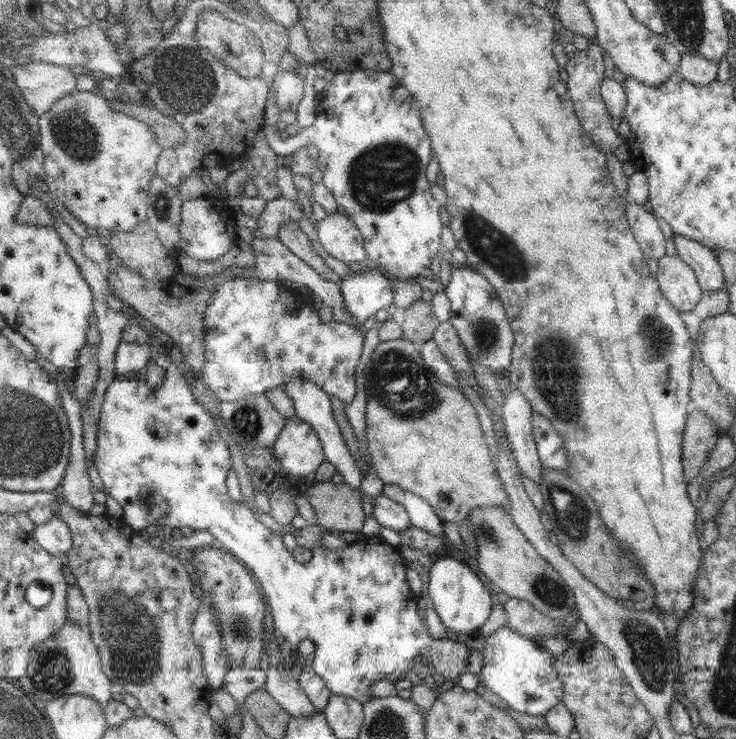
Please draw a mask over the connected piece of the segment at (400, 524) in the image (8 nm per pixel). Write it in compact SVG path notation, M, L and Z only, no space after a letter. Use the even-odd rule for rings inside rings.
M383 494L372 499L372 505L373 518L381 527L392 529L398 534L403 530L411 529L410 515L399 502Z

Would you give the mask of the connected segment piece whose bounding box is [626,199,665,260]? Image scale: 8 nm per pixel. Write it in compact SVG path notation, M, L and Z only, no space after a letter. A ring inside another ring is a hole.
M628 200L626 204L626 217L634 238L642 247L643 254L651 260L657 260L665 255L663 235L657 226L655 216L643 209L642 205Z

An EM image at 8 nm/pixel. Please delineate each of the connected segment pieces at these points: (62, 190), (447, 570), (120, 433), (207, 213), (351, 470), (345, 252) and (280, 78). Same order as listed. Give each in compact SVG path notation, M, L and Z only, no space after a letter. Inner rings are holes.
M79 90L63 97L57 101L48 113L43 113L39 117L40 130L42 132L42 150L46 156L46 176L45 182L49 188L49 194L61 201L63 205L79 221L81 221L90 232L97 228L105 228L109 231L130 231L138 228L140 224L148 220L149 198L148 192L152 178L157 174L157 162L161 156L161 150L164 150L158 142L158 138L151 125L136 119L134 116L118 111L115 106L109 102L109 97L102 90Z
M442 558L436 560L427 573L428 596L432 599L445 628L457 634L469 634L487 623L493 608L491 592L469 566L453 558Z
M169 362L169 378L165 380L165 384L161 388L151 388L145 380L144 371L140 372L140 377L137 379L123 380L116 378L113 382L113 386L109 387L106 395L106 402L103 403L100 412L100 421L98 424L98 449L96 450L95 466L99 472L100 478L104 485L104 490L107 495L115 499L124 510L122 519L131 526L135 531L145 530L147 526L156 526L157 528L163 526L169 526L173 530L179 530L180 528L190 531L207 530L216 539L219 546L225 550L231 552L236 558L245 563L250 568L252 574L259 581L262 592L266 597L266 602L270 606L272 618L274 620L274 627L278 632L280 640L288 642L292 652L294 653L299 648L299 642L305 639L309 639L316 646L314 651L313 660L301 667L301 664L295 666L296 672L311 670L315 674L318 674L327 683L327 686L332 690L335 695L347 695L356 699L363 704L372 701L373 697L377 697L374 692L370 691L371 685L377 680L384 679L383 676L391 674L391 672L397 672L399 668L399 658L416 658L419 656L418 661L426 662L430 668L434 668L434 672L440 673L444 680L450 680L457 684L461 674L467 672L469 668L469 656L471 656L472 649L468 647L469 643L461 643L457 640L448 640L446 637L441 640L435 640L427 626L425 625L424 618L419 616L419 604L420 596L415 595L413 590L409 588L409 584L405 581L407 561L401 556L399 552L399 546L382 542L380 537L361 537L353 544L348 544L343 548L336 550L327 550L326 547L312 548L313 558L305 564L297 562L291 551L288 550L286 544L283 541L282 535L275 534L274 531L269 530L263 522L259 522L255 518L255 514L242 502L233 501L229 496L229 486L226 483L228 473L233 468L233 462L231 461L231 450L227 446L227 442L223 440L223 436L219 434L219 428L215 424L215 417L203 408L199 402L193 396L191 392L191 377L179 370L179 365L175 366L173 362Z
M204 196L201 199L185 201L182 206L182 223L180 226L181 242L179 250L195 260L213 262L220 260L223 263L230 258L239 241L237 237L236 212L223 198Z
M296 378L296 380L288 382L282 388L294 403L296 415L305 422L311 423L311 426L317 431L324 448L326 460L337 467L338 473L343 477L342 482L347 486L351 486L353 490L361 491L361 494L365 494L362 484L363 474L357 468L357 462L355 462L347 442L343 440L343 434L341 434L341 430L339 430L339 426L335 422L330 394L327 394L327 391L323 390L316 382L303 380L302 378Z
M344 212L327 214L315 223L315 229L322 248L332 257L344 263L359 262L367 265L370 262L362 231Z
M288 50L280 62L279 72L271 86L280 110L297 112L299 102L303 100L305 84L303 78L297 76L295 68L297 68L297 57Z

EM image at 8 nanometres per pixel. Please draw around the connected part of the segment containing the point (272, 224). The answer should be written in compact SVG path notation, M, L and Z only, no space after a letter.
M279 196L266 203L265 212L257 219L259 229L255 237L277 238L283 224L301 218L304 218L301 205L296 200Z

